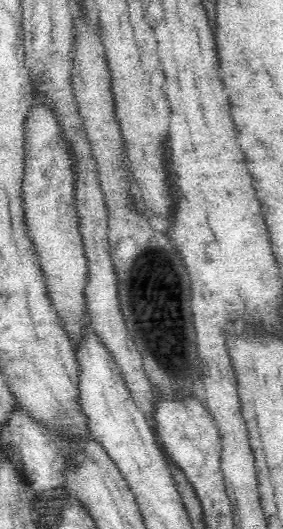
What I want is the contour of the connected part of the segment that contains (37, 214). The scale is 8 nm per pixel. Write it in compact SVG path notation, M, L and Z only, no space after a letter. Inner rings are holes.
M35 99L24 119L24 208L28 222L28 236L36 246L40 268L46 276L48 294L62 318L62 326L72 345L81 338L83 313L86 312L84 286L86 262L78 233L78 218L73 206L73 159L69 145L59 130L53 113Z

